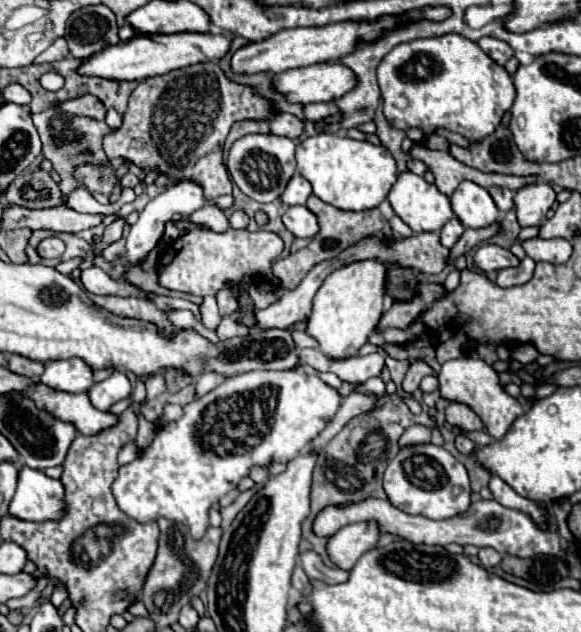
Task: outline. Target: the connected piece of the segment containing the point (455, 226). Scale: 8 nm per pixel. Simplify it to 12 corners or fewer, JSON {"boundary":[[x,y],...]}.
{"boundary":[[458,218],[448,220],[440,232],[446,248],[458,242],[464,226]]}

